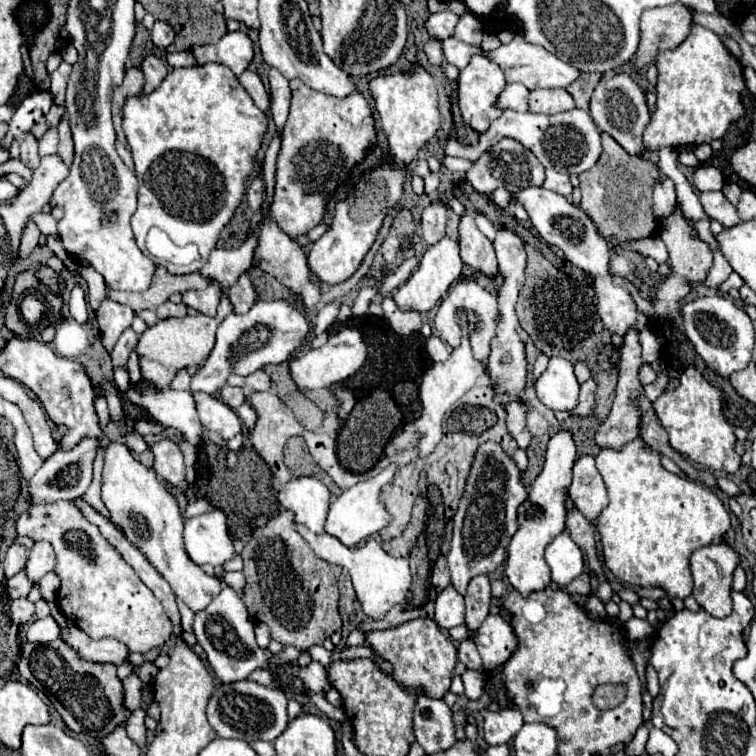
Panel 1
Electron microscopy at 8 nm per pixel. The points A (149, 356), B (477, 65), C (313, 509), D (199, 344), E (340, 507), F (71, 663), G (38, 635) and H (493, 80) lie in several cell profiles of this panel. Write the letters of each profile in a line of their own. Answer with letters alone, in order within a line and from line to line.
A D
B H
C
E
F
G

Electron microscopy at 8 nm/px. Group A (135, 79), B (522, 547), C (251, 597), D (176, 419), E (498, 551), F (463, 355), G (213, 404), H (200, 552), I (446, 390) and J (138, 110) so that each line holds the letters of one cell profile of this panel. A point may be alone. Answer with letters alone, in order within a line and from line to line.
A
B
C
D
E
F I
G
H
J

